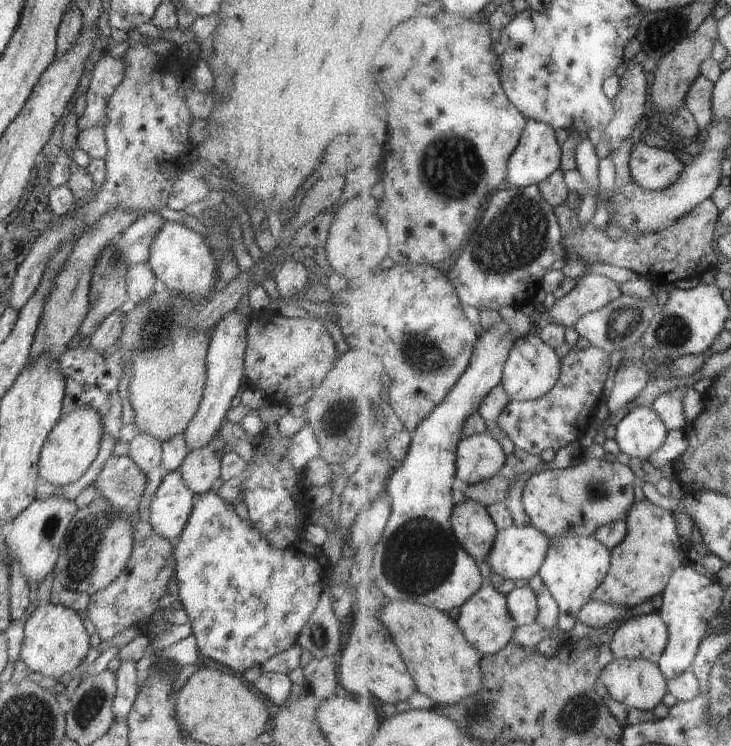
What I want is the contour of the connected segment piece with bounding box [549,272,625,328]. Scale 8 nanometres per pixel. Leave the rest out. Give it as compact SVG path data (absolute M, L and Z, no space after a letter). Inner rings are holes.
M589 272L564 298L557 298L549 310L554 322L564 328L575 326L587 314L602 310L622 298L622 284L598 273Z

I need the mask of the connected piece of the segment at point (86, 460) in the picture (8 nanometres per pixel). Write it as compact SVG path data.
M78 406L70 414L63 415L48 434L38 458L39 476L54 486L64 486L80 480L98 456L102 440L102 418L92 406Z

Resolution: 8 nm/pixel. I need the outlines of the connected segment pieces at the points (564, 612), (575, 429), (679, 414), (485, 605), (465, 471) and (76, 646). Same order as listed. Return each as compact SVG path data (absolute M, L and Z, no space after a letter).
M595 535L557 536L550 542L550 552L540 575L561 606L560 630L570 632L579 622L582 606L588 605L593 600L594 592L604 584L613 566L613 550Z
M594 345L587 349L571 349L563 359L563 366L562 380L552 392L538 400L512 400L500 414L498 426L512 438L517 448L540 456L548 448L559 452L576 441L589 440L597 428L596 412L610 376L610 354Z
M688 386L672 389L656 399L654 410L657 410L658 414L661 415L670 432L680 430L680 428L688 428L686 396L690 394L692 389Z
M484 584L480 593L476 597L466 602L461 608L458 623L465 635L478 647L478 652L483 657L494 656L501 653L514 638L518 623L514 618L513 611L510 610L509 598L502 594L493 584Z
M491 433L463 438L458 451L457 477L468 485L500 475L508 461L505 446Z
M50 602L38 604L32 614L24 619L24 623L20 658L30 672L58 679L64 674L72 673L86 659L91 648L91 632L86 629L86 623L83 623L75 610Z

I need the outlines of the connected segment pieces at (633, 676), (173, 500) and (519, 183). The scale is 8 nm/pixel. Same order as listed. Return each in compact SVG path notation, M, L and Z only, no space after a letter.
M617 658L604 669L601 680L610 696L622 702L629 710L656 710L670 693L669 678L666 678L661 665L646 659Z
M179 470L169 472L164 476L150 501L150 506L148 506L147 522L152 526L153 534L160 535L165 539L179 537L190 516L195 501L194 496L196 495L182 482L182 475Z
M530 118L516 154L510 159L508 182L516 188L539 185L562 168L562 146L548 122Z

